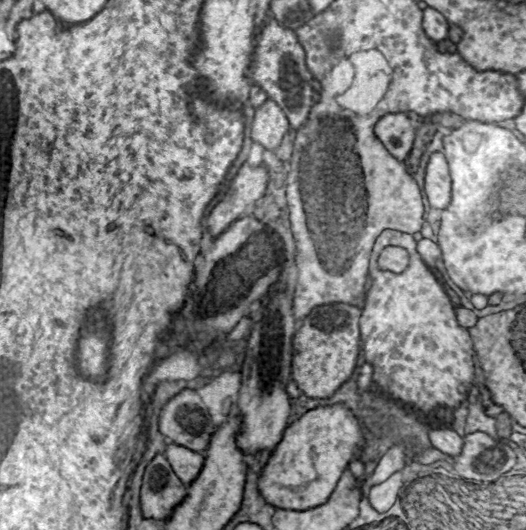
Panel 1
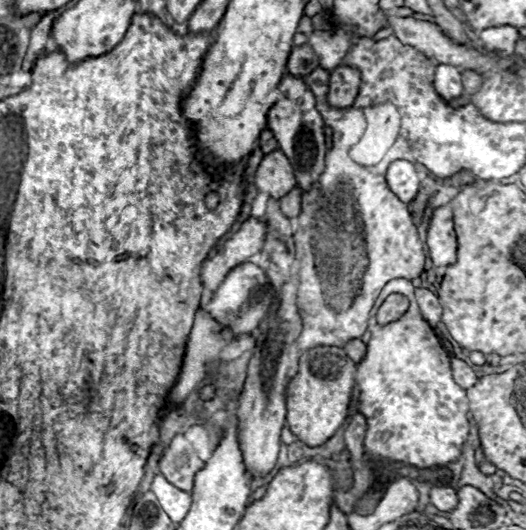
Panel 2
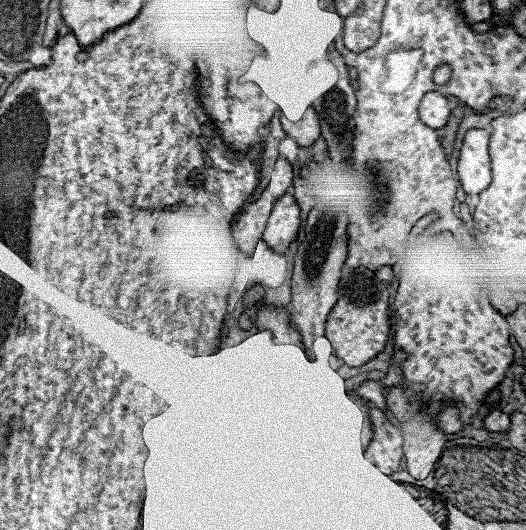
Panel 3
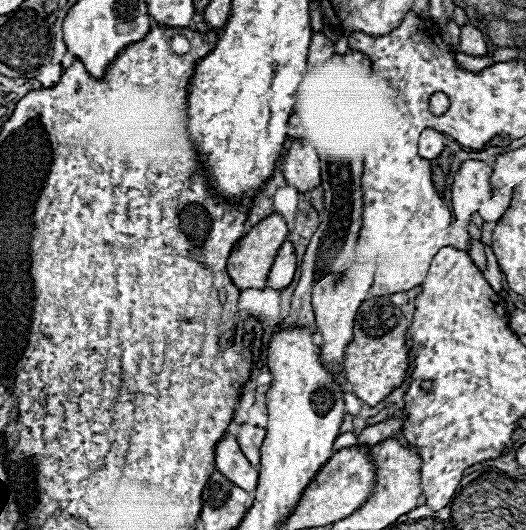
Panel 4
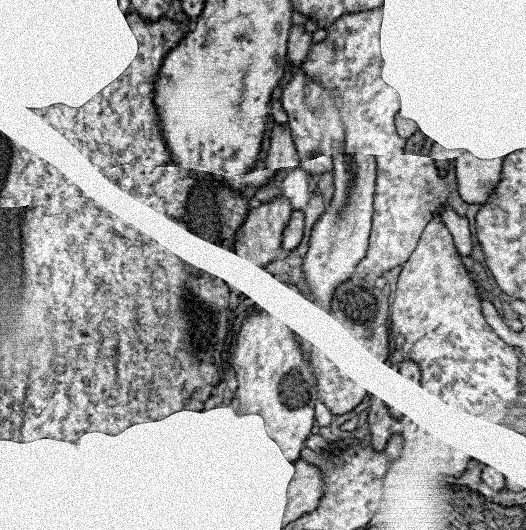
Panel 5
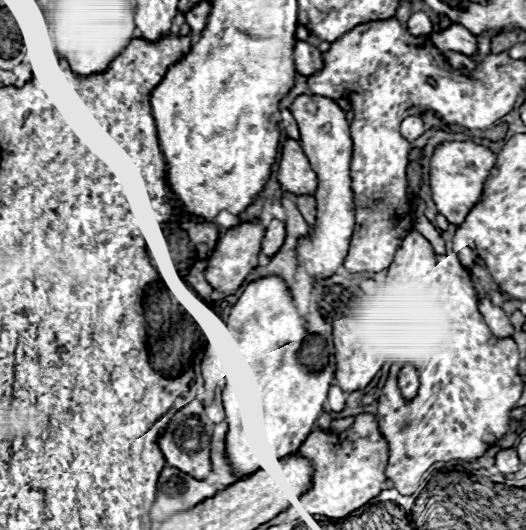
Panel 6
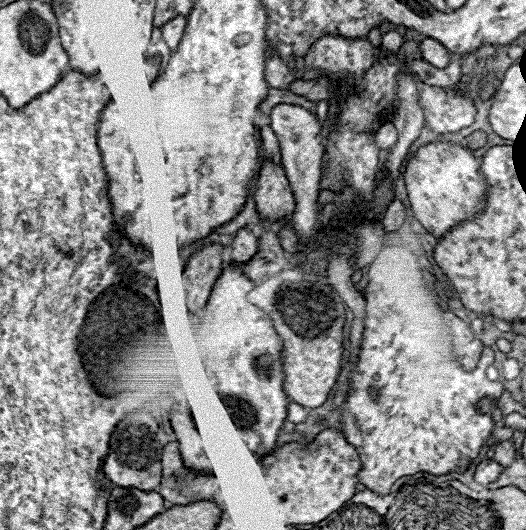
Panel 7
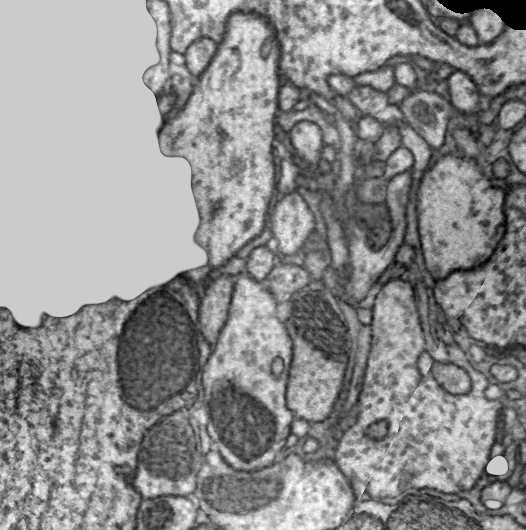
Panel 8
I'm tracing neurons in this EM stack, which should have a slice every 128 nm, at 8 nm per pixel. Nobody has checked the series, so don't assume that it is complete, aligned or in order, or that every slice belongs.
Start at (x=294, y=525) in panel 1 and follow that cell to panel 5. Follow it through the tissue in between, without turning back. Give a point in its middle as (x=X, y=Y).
(x=353, y=483)

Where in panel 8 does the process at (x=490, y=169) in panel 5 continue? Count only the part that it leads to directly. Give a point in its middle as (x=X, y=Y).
(x=461, y=216)

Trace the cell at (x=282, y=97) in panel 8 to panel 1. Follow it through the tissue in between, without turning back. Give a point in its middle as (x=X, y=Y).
(x=292, y=10)

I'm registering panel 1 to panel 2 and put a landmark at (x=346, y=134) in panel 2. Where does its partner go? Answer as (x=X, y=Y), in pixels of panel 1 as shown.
(x=334, y=88)

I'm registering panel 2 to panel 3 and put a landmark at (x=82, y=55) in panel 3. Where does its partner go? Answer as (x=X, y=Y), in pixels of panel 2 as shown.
(x=65, y=83)

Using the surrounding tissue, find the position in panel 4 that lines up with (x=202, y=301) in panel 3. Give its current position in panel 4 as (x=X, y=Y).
(x=205, y=330)

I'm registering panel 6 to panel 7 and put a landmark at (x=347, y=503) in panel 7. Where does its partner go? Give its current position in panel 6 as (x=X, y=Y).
(x=371, y=493)

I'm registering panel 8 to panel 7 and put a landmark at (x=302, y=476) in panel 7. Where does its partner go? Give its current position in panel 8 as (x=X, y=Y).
(x=300, y=501)

